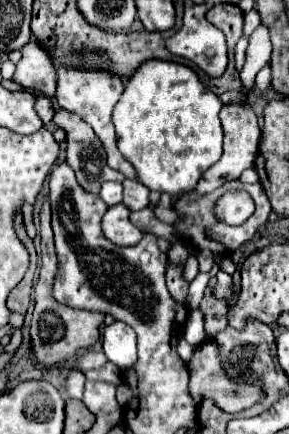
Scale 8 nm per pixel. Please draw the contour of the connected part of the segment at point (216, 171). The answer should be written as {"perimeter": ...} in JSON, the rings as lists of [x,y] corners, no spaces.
{"perimeter":[[[248,103],[224,105],[222,111],[220,111],[220,121],[222,121],[222,129],[224,129],[224,153],[222,153],[220,161],[216,161],[212,167],[208,167],[202,173],[198,185],[194,187],[196,193],[214,191],[224,181],[238,179],[244,169],[254,167],[254,159],[256,159],[256,153],[258,153],[258,141],[260,141],[260,127],[256,123],[256,115],[252,111],[252,107]]]}

